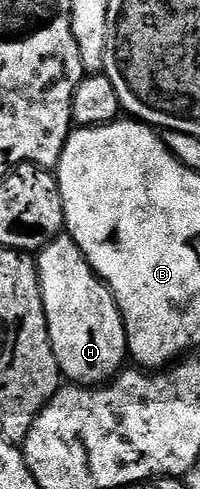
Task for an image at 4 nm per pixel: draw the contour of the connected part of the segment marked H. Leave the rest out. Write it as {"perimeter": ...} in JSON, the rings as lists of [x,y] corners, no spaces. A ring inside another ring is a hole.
{"perimeter":[[[68,234],[56,236],[36,253],[35,263],[51,346],[55,350],[62,377],[82,386],[100,386],[112,380],[126,363],[124,360],[127,360],[129,343],[125,337],[121,311],[117,309],[109,287],[101,282]]]}

